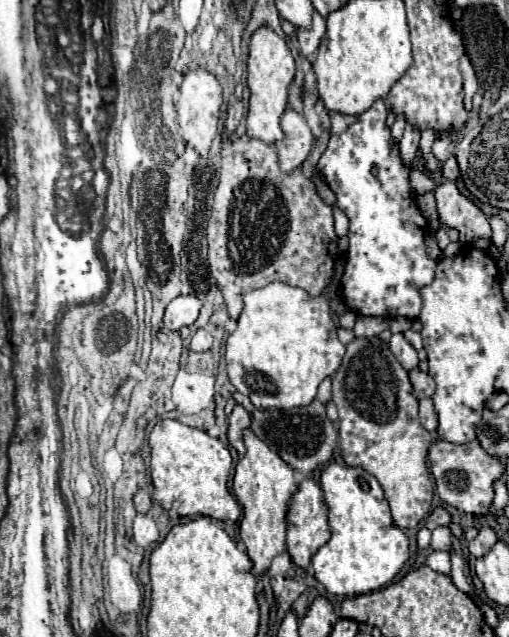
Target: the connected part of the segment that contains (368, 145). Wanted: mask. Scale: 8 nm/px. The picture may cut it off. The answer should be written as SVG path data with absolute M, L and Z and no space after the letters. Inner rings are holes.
M375 101L373 107L371 107L369 111L365 111L365 113L359 115L359 121L357 121L355 125L349 125L343 133L335 133L335 135L331 135L329 145L327 145L325 153L321 155L319 167L321 167L321 173L325 175L325 179L327 179L329 187L331 187L331 191L333 191L335 197L337 197L337 207L339 207L339 209L349 217L349 249L347 249L345 269L343 269L341 287L339 287L339 295L341 295L343 303L345 303L349 309L353 309L355 313L365 315L365 317L371 315L371 317L393 319L393 317L403 315L403 317L415 319L415 317L419 315L419 311L421 311L421 295L419 295L417 287L429 285L429 283L433 281L437 261L431 259L431 257L427 255L427 251L425 251L425 227L427 227L427 221L425 221L425 217L421 215L421 211L417 209L417 205L415 205L415 193L413 193L413 189L411 189L411 185L409 185L409 173L411 173L411 167L405 167L405 165L401 163L401 159L399 159L399 147L391 147L391 131L387 129L385 121L387 121L387 107L385 107L383 101ZM373 165L377 165L377 169L379 169L377 175L371 173L371 167L373 167Z

